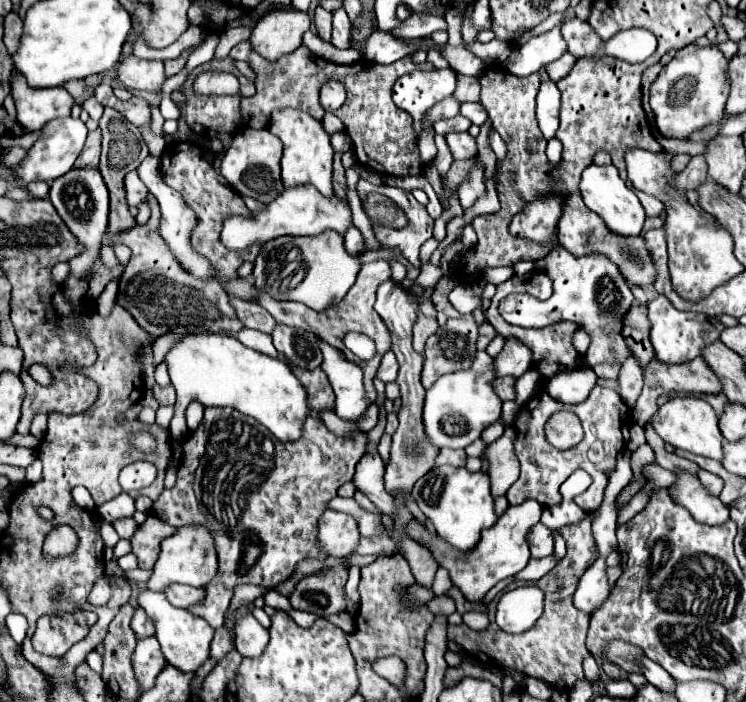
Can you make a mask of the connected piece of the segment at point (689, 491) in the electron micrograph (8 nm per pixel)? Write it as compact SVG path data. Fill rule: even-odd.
M676 471L676 475L678 481L670 487L670 497L676 503L684 505L698 523L724 525L730 519L728 507L722 505L718 497L708 495L698 477L692 477L690 473L684 471Z

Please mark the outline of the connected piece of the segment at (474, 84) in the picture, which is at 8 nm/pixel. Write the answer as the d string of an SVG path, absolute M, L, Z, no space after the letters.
M458 75L458 85L454 91L456 99L460 103L464 101L480 101L480 85L478 85L478 77L466 77L466 75Z

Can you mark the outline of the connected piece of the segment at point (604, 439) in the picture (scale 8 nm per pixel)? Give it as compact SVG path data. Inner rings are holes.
M596 385L590 391L588 399L582 403L576 403L576 405L560 403L560 401L552 399L546 391L538 391L522 407L520 417L514 423L514 429L516 429L514 447L516 447L516 455L518 455L522 473L520 473L518 481L508 489L510 505L518 505L524 499L536 499L542 505L558 505L562 501L560 485L572 475L572 471L584 469L592 475L592 485L588 487L586 493L574 497L574 503L586 513L592 511L594 507L600 507L604 489L608 485L608 475L616 467L616 455L622 451L624 441L628 441L628 437L624 435L624 425L628 425L628 423L630 423L630 409L614 389L604 389L604 387ZM564 409L574 411L580 417L582 427L584 427L584 439L568 451L558 451L546 440L544 425L556 411L564 411Z

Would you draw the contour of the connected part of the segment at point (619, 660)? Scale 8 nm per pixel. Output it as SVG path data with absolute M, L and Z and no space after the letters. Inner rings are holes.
M612 641L606 649L606 657L614 665L622 667L626 673L640 673L638 665L634 665L634 657L644 657L644 653L636 645L630 645L624 641Z

